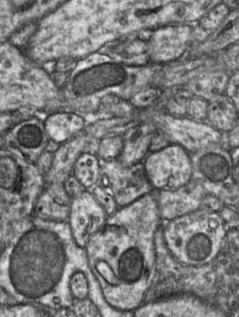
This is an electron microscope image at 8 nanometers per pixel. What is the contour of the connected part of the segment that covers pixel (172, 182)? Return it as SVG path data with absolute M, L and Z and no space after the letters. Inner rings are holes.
M179 144L149 152L143 160L146 176L154 191L177 189L191 180L190 153Z

